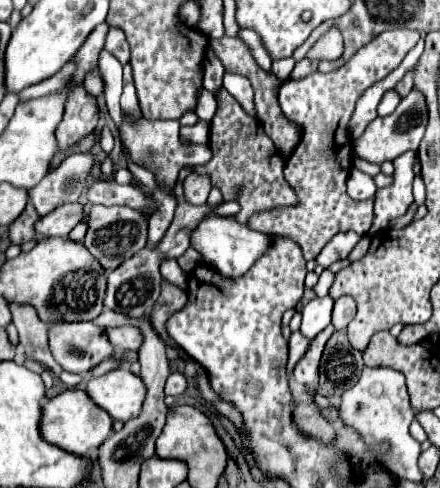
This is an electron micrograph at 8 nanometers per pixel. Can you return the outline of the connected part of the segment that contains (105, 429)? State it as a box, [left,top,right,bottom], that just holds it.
[43,388,113,454]

